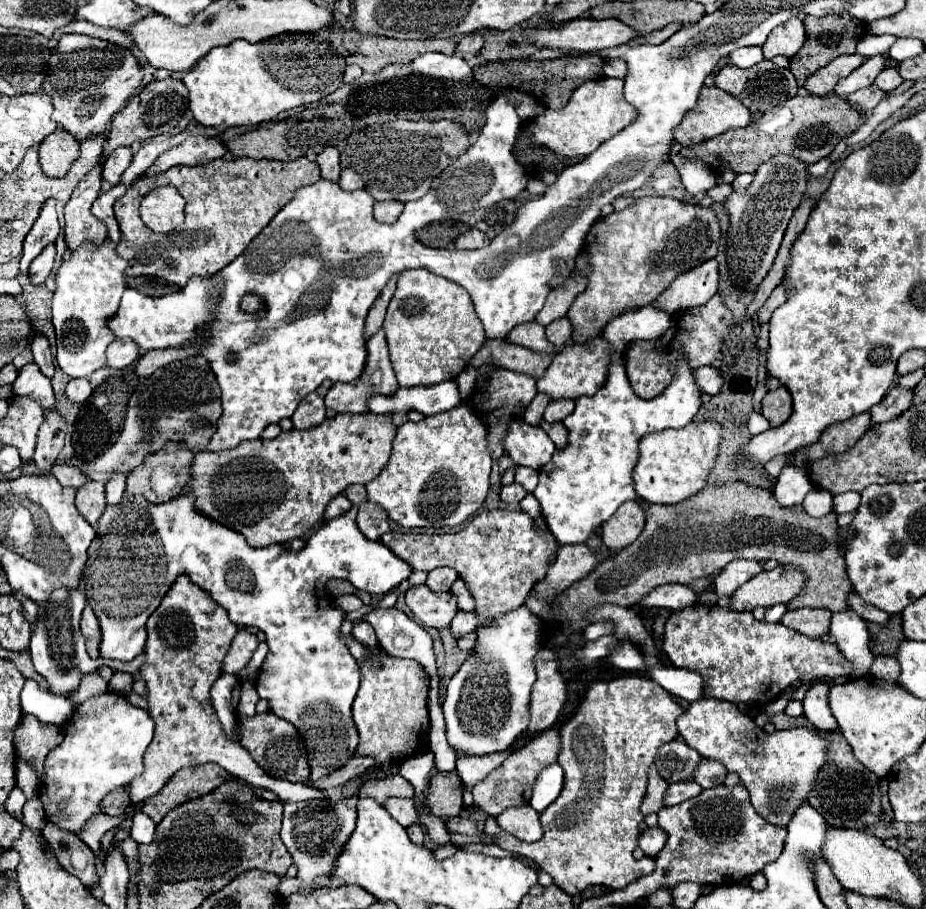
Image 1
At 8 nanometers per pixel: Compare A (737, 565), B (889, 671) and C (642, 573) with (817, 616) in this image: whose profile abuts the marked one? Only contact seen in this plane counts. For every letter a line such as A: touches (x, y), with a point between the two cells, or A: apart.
A: apart
B: apart
C: touches (812, 608)

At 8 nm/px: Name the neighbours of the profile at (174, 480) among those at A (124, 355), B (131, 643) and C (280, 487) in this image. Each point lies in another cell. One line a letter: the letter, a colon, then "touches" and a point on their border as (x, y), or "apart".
A: apart
B: touches (150, 502)
C: touches (189, 472)

